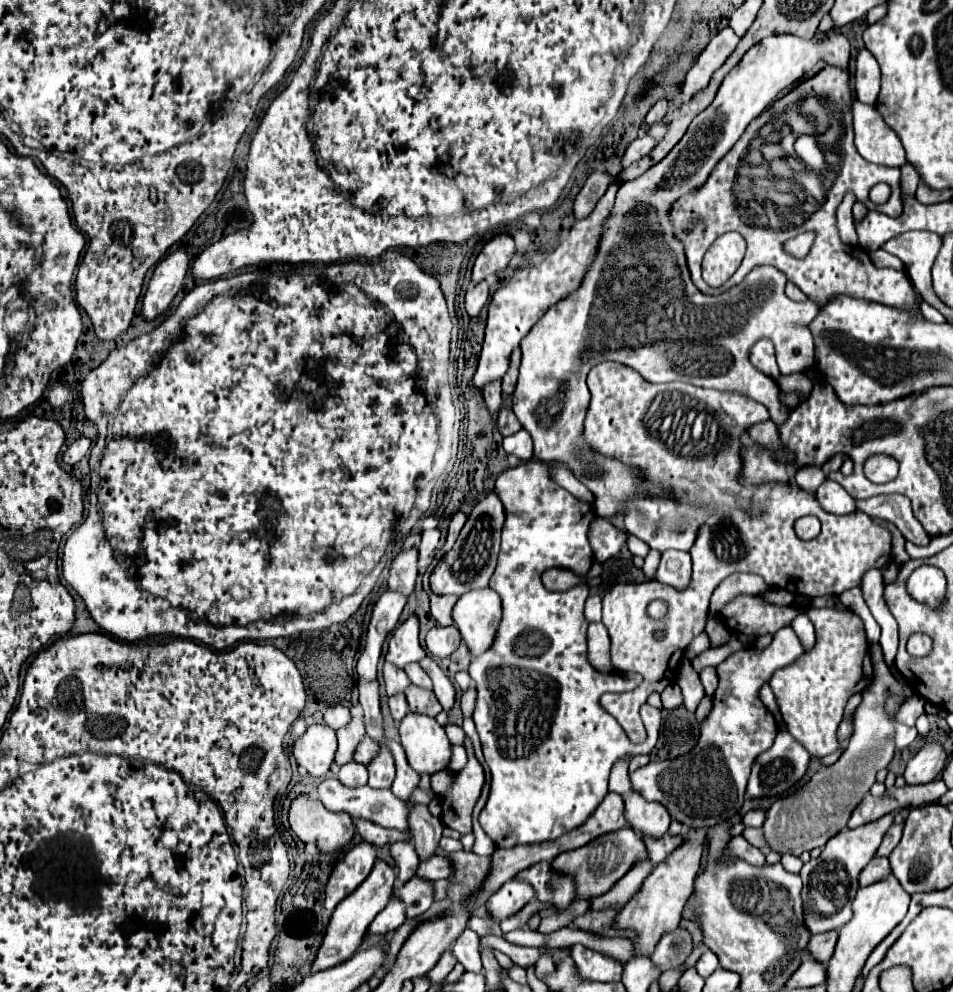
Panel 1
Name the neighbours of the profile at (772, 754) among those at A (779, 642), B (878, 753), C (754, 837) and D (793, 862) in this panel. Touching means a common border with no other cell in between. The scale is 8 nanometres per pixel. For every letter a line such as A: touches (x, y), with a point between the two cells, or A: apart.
A: touches (754, 761)
B: touches (783, 796)
C: apart
D: apart

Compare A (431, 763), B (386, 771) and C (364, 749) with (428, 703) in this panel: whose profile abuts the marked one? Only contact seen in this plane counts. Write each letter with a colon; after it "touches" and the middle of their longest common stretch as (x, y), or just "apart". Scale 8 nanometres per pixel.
A: touches (422, 714)
B: apart
C: apart

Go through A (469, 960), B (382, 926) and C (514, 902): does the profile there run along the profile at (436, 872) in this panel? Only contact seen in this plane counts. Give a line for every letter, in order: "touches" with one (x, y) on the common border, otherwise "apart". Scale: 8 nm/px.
A: apart
B: apart
C: apart

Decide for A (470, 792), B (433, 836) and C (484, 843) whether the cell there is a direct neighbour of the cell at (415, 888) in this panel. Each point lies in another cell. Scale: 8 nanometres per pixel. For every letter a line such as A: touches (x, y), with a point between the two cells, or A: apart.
A: apart
B: apart
C: apart

